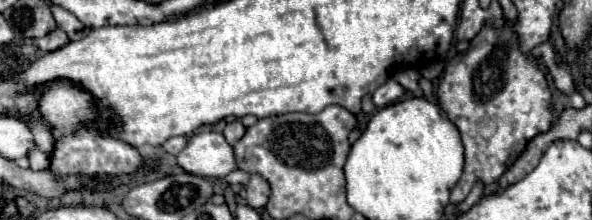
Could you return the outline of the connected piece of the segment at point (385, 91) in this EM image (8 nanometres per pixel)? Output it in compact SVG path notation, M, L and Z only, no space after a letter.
M388 78L388 80L372 94L372 98L374 98L374 104L376 104L378 108L384 108L384 106L394 104L396 100L400 100L404 94L406 94L406 88L402 88L394 78Z

